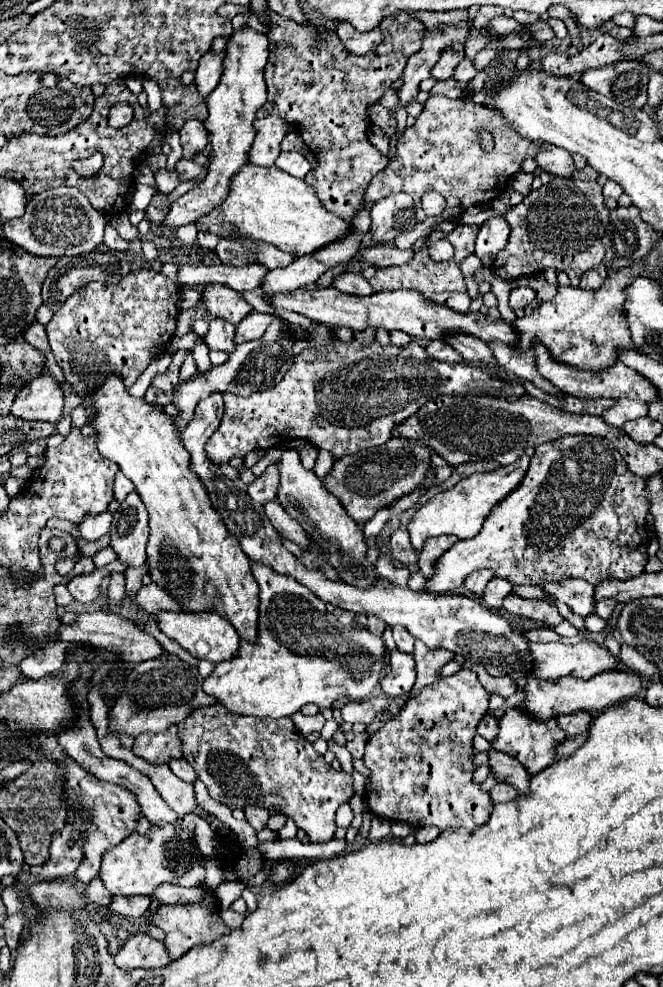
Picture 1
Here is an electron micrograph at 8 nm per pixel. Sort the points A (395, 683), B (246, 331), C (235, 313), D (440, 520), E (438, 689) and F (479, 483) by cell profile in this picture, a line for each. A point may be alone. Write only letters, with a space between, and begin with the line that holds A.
A
B
C
D F
E

